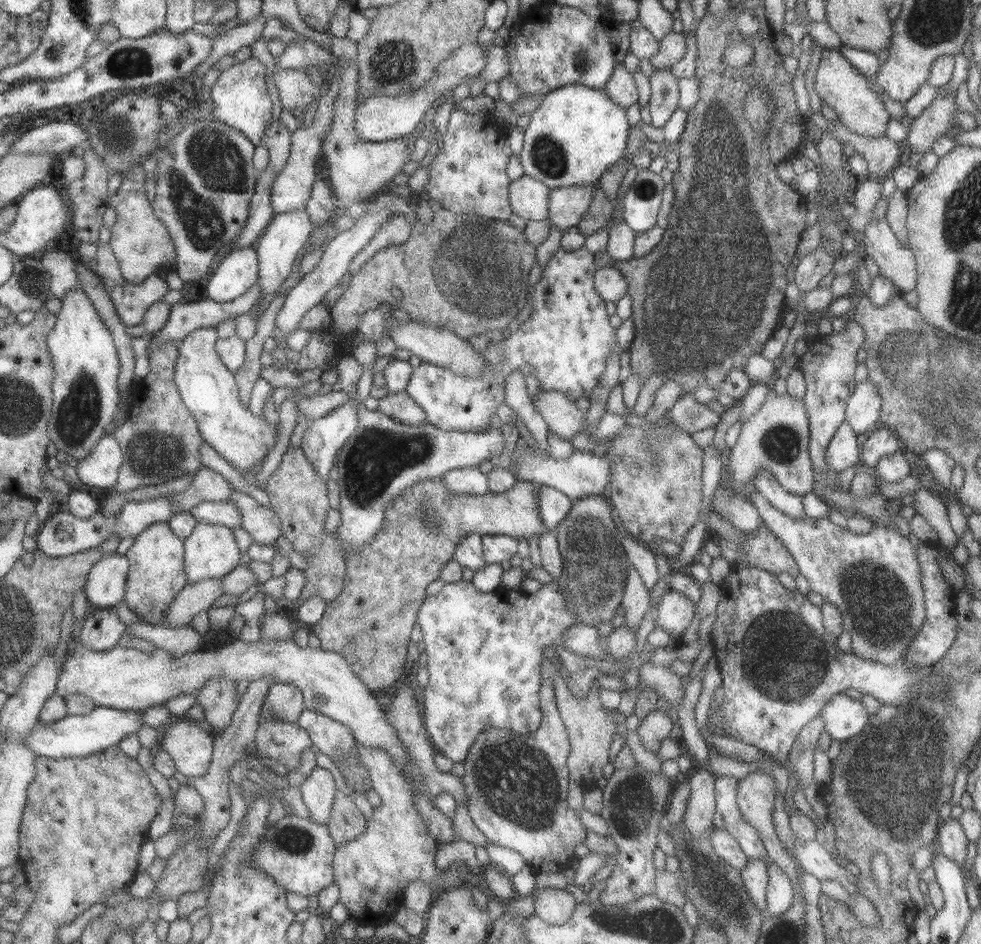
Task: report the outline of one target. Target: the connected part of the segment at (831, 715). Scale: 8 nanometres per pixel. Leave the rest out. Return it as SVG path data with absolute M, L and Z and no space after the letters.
M840 693L822 707L819 716L825 732L832 739L845 742L862 733L869 713L861 700L851 699L845 693Z

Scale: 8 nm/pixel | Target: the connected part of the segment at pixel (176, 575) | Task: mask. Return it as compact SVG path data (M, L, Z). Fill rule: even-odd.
M168 522L154 524L137 538L133 549L127 554L132 565L125 604L137 614L139 620L154 626L166 624L170 607L189 586L185 552L185 540L174 532Z

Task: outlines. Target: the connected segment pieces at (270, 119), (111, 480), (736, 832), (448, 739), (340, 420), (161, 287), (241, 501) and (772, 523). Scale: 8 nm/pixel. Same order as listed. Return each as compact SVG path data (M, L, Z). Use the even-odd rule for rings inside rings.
M250 57L222 71L217 83L212 87L212 97L215 102L212 116L214 120L241 130L258 145L263 144L263 134L274 124L275 115L274 102L268 92L268 67L262 60Z
M111 433L98 443L88 459L79 463L77 472L85 488L112 491L118 485L125 461L125 450L115 433Z
M715 777L715 827L726 831L736 839L744 854L750 859L764 859L766 849L758 832L743 819L736 804L739 779Z
M472 582L448 583L437 595L429 596L428 601L419 613L419 624L422 626L423 641L426 644L426 653L429 656L427 667L430 672L430 683L425 688L426 728L428 728L432 742L439 752L444 753L455 763L465 762L473 746L478 743L478 735L490 728L507 729L518 735L534 734L538 731L540 720L543 717L542 712L540 712L540 704L538 704L538 690L541 690L540 682L543 682L541 672L544 652L548 650L548 652L555 652L557 655L555 648L563 644L563 634L577 624L577 614L566 609L566 600L564 600L564 596L558 590L555 582L544 584L534 594L509 591L502 587L497 592L481 593Z
M355 399L314 420L305 434L302 448L326 483L330 482L330 474L339 462L340 451L358 430L360 417Z
M159 275L150 276L149 280L143 282L142 284L132 284L127 282L127 284L121 284L117 286L113 292L113 299L116 308L119 310L123 321L131 327L138 326L138 324L143 324L145 321L146 313L160 301L165 300L165 296L172 292L170 284L164 278L160 278Z
M236 491L230 502L234 502L242 512L242 528L251 534L253 541L260 544L276 546L285 536L282 518L273 508L262 506L256 498Z
M751 489L744 494L760 514L764 526L770 530L797 562L799 574L807 578L809 591L822 596L826 602L836 606L842 615L844 630L850 633L850 652L860 658L870 659L892 666L903 658L904 651L913 641L914 635L925 619L924 590L920 585L920 569L916 560L912 537L906 537L884 526L873 526L866 534L852 533L833 524L829 519L794 519L776 510L768 500Z

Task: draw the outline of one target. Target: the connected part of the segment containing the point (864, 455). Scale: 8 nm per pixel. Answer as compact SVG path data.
M879 425L868 433L867 441L862 444L862 452L860 452L860 462L869 468L874 469L878 465L878 461L884 456L889 456L898 451L898 439L895 433Z

